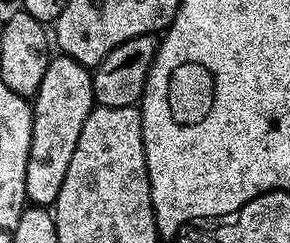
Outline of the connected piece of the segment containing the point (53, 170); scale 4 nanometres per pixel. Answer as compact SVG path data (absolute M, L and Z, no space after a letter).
M62 55L52 56L49 67L45 67L45 79L41 79L41 87L33 98L35 118L25 171L25 191L32 206L54 206L57 195L61 195L65 171L69 171L77 139L81 139L81 127L96 106L91 75L88 66Z

